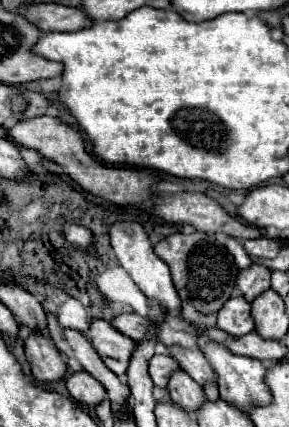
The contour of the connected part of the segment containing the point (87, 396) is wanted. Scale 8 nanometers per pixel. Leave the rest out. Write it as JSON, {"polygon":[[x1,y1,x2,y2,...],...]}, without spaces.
{"polygon":[[84,370,68,376,66,378,66,388,72,394,72,398,82,406,96,408,106,398,104,386,98,380,94,380,90,374,86,374]]}

